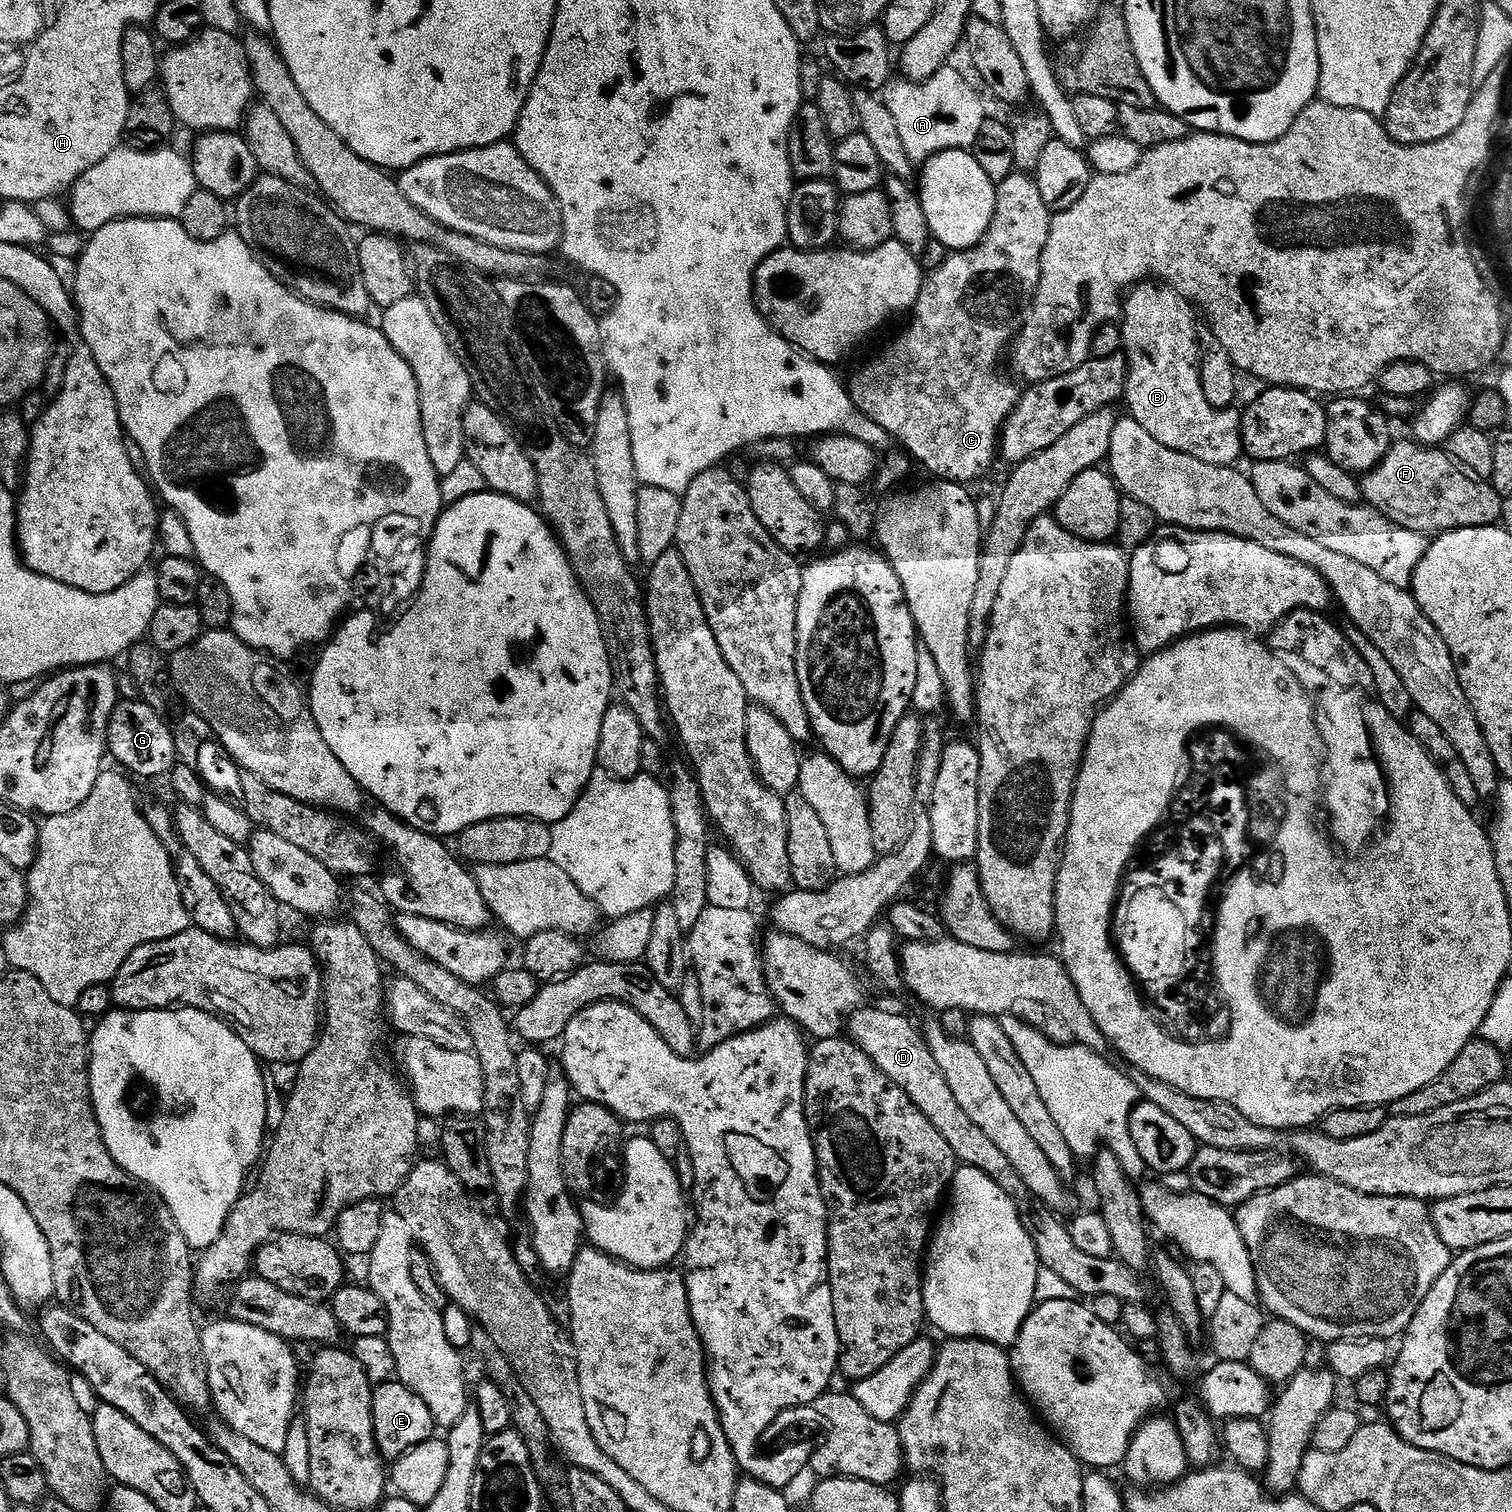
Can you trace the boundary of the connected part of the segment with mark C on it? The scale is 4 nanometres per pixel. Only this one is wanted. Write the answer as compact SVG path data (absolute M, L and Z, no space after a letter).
M1015 171L1008 176L1001 184L996 185L996 209L990 230L980 239L973 248L968 248L965 252L951 253L925 279L924 284L920 287L920 293L916 299L916 305L913 306L908 325L904 328L904 333L893 342L889 348L884 348L877 354L873 360L868 360L852 376L852 381L847 381L846 387L848 395L851 396L856 411L861 416L868 416L882 430L888 432L893 441L900 443L905 453L913 461L916 460L929 472L929 477L936 480L949 480L951 484L971 485L971 480L976 480L992 464L992 459L998 456L998 443L1001 441L1001 429L1008 417L1015 411L1017 401L1020 399L1021 389L1016 389L996 367L1000 364L1000 355L1005 355L1006 349L1011 345L1014 339L1014 329L1018 324L1018 317L1022 309L1031 301L1032 296L1036 293L1036 286L1040 281L1040 263L1042 262L1042 250L1046 250L1046 238L1050 238L1050 226L1052 225L1053 211L1042 202L1042 193L1038 191L1035 179L1031 175Z

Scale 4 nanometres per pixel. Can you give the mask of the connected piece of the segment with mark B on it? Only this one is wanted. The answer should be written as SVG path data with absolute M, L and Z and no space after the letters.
M1141 282L1127 293L1122 304L1122 314L1128 317L1129 347L1126 350L1127 376L1122 400L1123 403L1128 403L1127 415L1138 422L1138 426L1142 426L1142 430L1146 430L1150 438L1158 438L1162 446L1190 454L1190 458L1198 458L1198 462L1206 462L1210 466L1232 466L1237 463L1236 459L1241 459L1244 450L1240 412L1235 407L1210 406L1210 402L1206 402L1206 394L1202 394L1198 351L1196 352L1196 320L1192 317L1192 312L1194 313L1193 305L1175 288L1159 282L1154 282L1151 288Z

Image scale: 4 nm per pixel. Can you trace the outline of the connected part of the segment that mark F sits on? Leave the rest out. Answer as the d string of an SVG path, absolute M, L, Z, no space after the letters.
M1397 439L1388 453L1371 470L1363 473L1360 491L1369 508L1377 508L1382 515L1390 518L1406 530L1414 530L1423 536L1435 538L1442 532L1453 532L1455 528L1481 528L1487 524L1495 525L1504 511L1504 500L1493 490L1491 483L1479 479L1460 467L1447 451L1440 446L1417 444L1415 439Z

